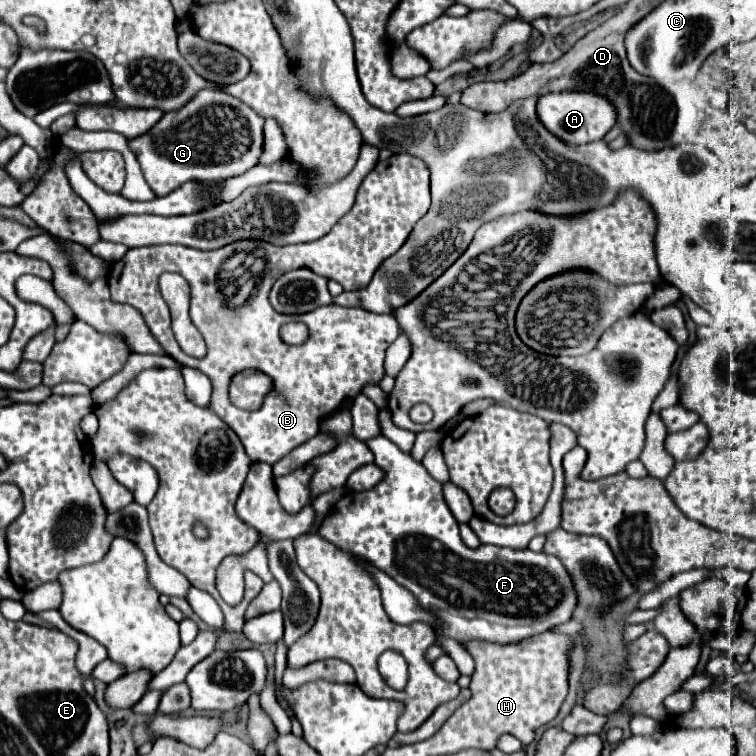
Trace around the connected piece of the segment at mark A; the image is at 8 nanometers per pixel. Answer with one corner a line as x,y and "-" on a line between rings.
562,91
540,97
538,117
550,133
566,143
580,145
602,139
616,125
616,107
612,107
608,99
600,99
600,95
592,95
590,91

